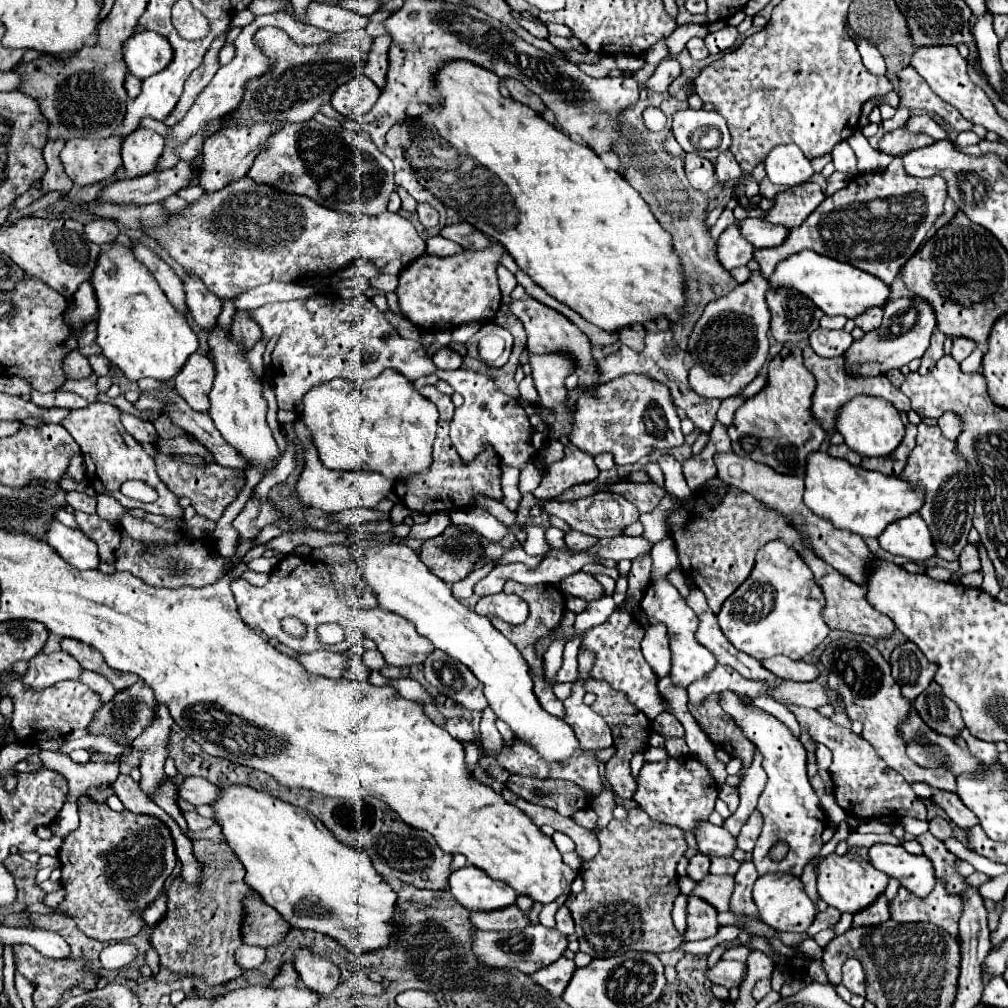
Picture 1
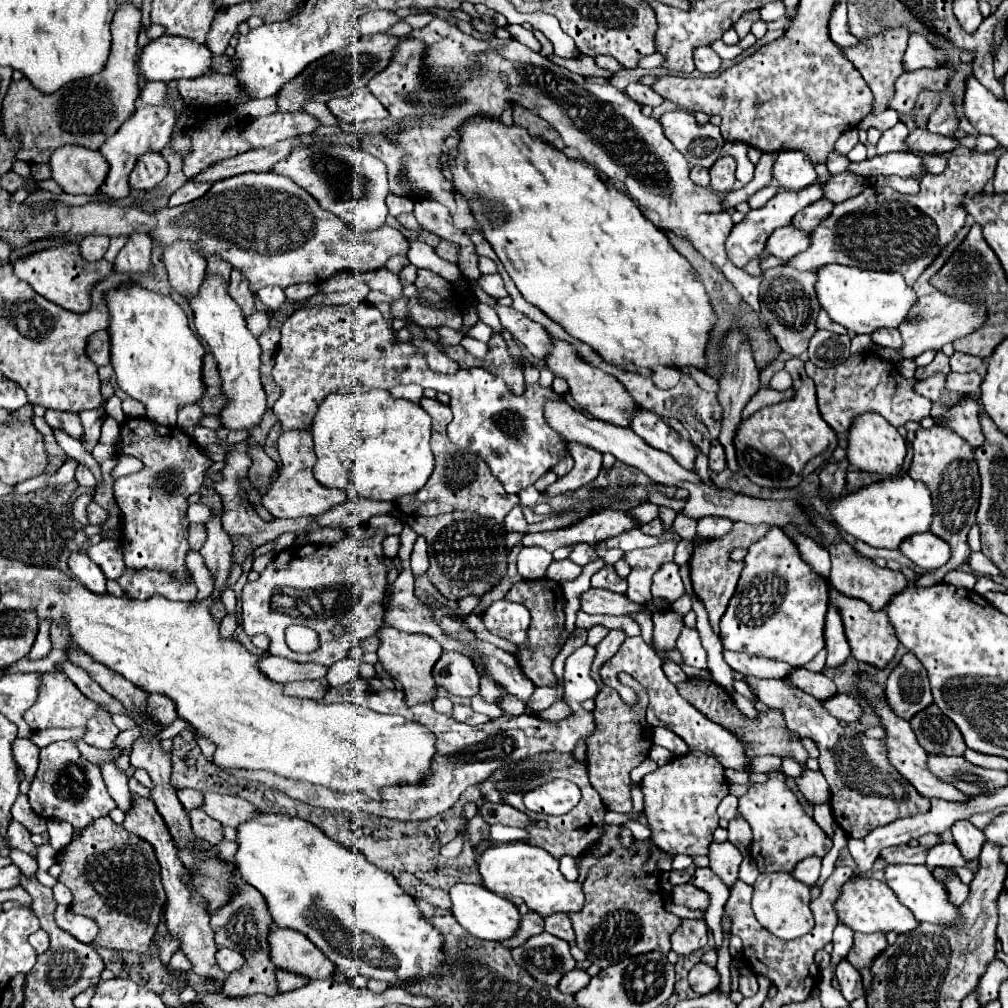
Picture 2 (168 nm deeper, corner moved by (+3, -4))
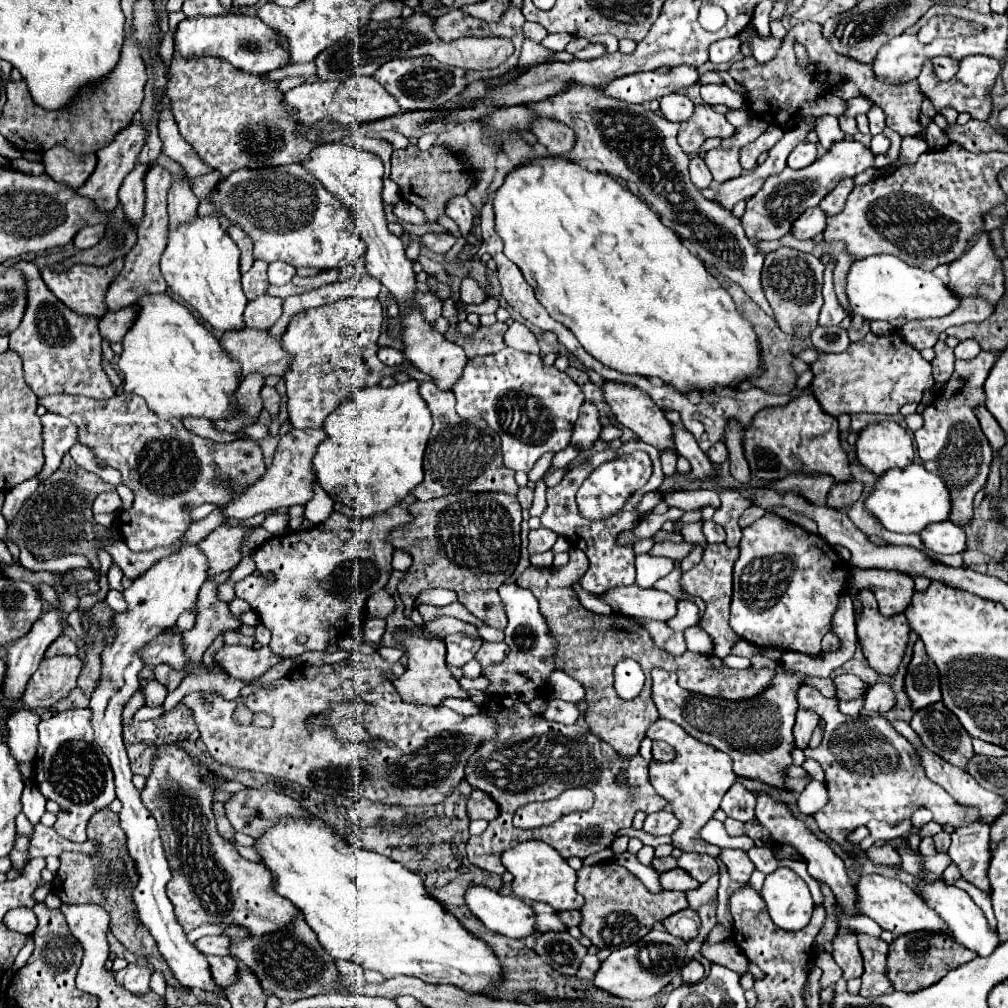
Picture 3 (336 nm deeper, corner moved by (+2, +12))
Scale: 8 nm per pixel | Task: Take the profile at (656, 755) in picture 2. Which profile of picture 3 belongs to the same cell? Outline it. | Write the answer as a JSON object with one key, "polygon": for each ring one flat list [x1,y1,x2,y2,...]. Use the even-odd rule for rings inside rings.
{"polygon":[[653,742,653,760,669,762,673,758,675,758,675,750,669,748,669,744,665,744,665,742]]}

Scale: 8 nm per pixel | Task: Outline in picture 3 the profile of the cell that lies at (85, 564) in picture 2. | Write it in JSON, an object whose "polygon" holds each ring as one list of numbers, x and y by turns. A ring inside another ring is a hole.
{"polygon":[[109,590,109,592,107,592,105,602,107,602,115,612,127,612,125,598,123,598,123,594,121,594,121,592,117,592,117,590]]}

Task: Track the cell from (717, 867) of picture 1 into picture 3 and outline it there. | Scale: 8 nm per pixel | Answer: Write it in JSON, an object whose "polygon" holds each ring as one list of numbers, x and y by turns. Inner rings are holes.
{"polygon":[[681,854,677,858,677,866,691,874,697,882,707,882,719,870,717,860,705,854]]}

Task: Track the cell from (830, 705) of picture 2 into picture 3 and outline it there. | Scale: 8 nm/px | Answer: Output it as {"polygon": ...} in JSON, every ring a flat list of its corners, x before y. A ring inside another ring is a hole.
{"polygon":[[875,684,875,686,867,688,863,702,865,702,865,710,885,714,895,708,897,700,895,700,895,692,893,692,891,684]]}

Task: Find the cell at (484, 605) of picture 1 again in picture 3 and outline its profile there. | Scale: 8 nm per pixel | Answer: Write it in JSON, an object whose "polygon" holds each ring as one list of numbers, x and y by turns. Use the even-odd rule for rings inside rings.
{"polygon":[[505,582,499,588,499,596,503,600,503,606,509,618,509,624,505,628,505,642,511,650,503,662,483,668,481,676,489,680,489,686,483,690,483,694,487,698,515,696,521,702,531,702,533,698,547,692,547,680,551,672,557,670,555,666,557,642,551,638,551,630,539,612,539,602,533,596,533,592,529,592,527,588,521,588,515,582]]}

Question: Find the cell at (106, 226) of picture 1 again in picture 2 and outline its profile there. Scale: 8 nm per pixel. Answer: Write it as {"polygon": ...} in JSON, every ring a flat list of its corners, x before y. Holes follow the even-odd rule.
{"polygon":[[84,236,80,242,80,250,86,260,100,260,106,248,108,248,108,236]]}

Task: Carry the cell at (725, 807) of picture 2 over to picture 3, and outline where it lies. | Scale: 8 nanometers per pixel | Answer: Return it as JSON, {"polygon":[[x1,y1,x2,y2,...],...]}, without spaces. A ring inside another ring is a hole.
{"polygon":[[739,782,731,786,721,802,721,810,727,818,735,818,739,822,749,822,755,818,755,796,747,792]]}

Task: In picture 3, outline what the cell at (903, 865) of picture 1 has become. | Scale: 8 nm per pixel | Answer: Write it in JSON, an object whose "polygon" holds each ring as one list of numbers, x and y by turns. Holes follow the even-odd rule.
{"polygon":[[919,880,919,888,921,888,923,900,949,924,949,930,951,930,951,934,955,936,955,940,957,940,959,944,963,944,965,948,973,950,977,956,991,956,991,952,1003,942,1003,940,999,938,999,934,989,928,987,918,985,918,985,914,981,912,981,908,977,908,975,902,971,900,971,896,965,894,963,890,951,886,951,884,947,884,947,882,943,882,943,880,937,882,937,884,933,884,933,886,929,886,929,884,925,884,925,882]]}

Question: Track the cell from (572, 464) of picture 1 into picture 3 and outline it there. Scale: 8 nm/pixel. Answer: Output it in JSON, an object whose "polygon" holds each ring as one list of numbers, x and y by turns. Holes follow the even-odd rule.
{"polygon":[[585,402,581,406,581,414,577,420,577,428,573,430,573,444,579,446,581,452,593,448,593,442,601,434,601,422,599,422,599,410,593,402]]}

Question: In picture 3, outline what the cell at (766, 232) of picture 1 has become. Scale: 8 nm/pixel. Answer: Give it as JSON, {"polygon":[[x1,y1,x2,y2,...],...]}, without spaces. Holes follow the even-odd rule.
{"polygon":[[809,208,797,218,797,224,793,224,791,232,801,240,815,238,825,230,825,220,827,214,821,208]]}

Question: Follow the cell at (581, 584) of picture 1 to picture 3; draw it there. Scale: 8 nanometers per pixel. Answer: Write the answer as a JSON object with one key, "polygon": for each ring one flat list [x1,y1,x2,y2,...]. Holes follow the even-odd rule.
{"polygon":[[633,584,629,588,617,588,617,592,609,592,609,596,601,596,601,598,613,610,625,612,625,616,633,616,633,618,667,622,677,614,677,600,655,588,643,590]]}

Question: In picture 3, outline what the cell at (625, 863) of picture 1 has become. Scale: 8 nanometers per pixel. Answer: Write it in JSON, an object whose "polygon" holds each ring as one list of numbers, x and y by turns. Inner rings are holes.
{"polygon":[[605,860,593,866,583,866,579,872,579,880,575,890,583,894,585,906,581,908,583,922,581,932,587,936,599,950,619,950,627,944,635,944,641,940,655,922,665,920,667,916,689,908,687,896,679,892,649,892,639,878,635,878,629,870]]}

